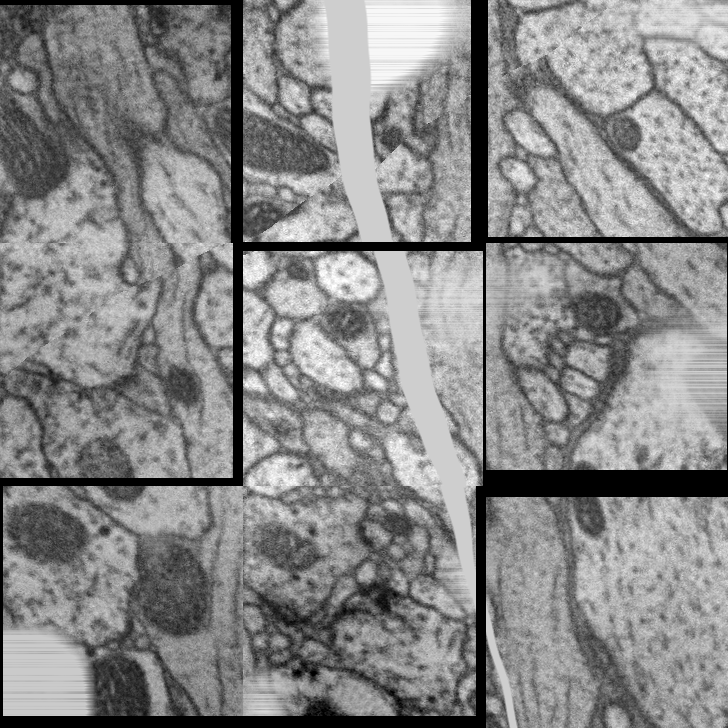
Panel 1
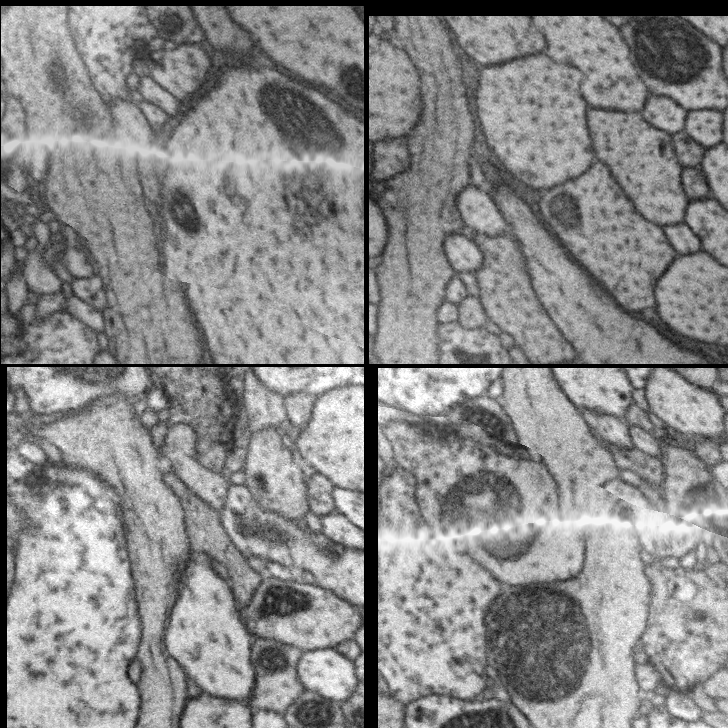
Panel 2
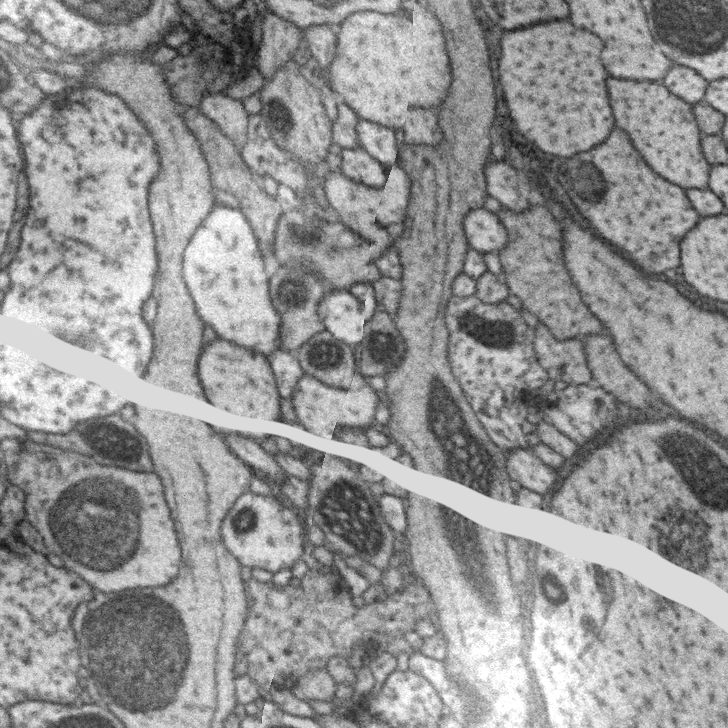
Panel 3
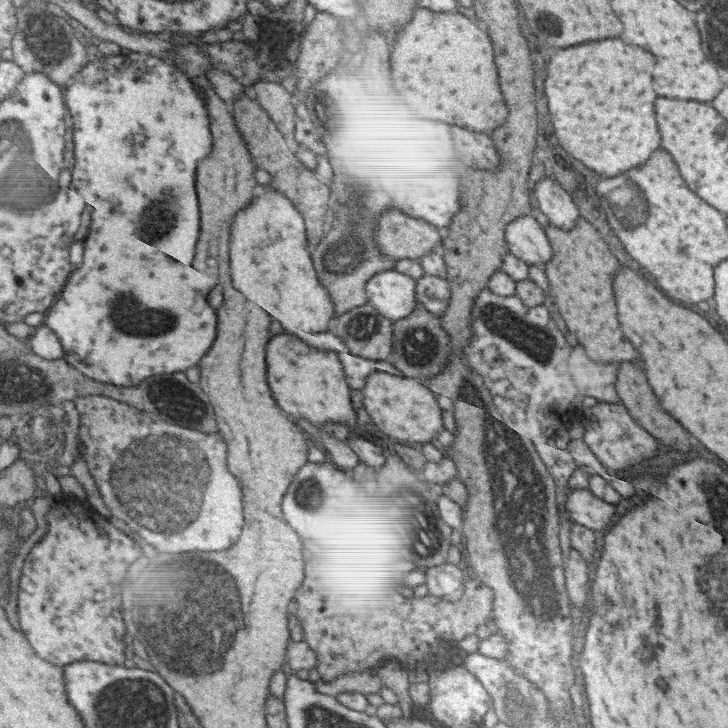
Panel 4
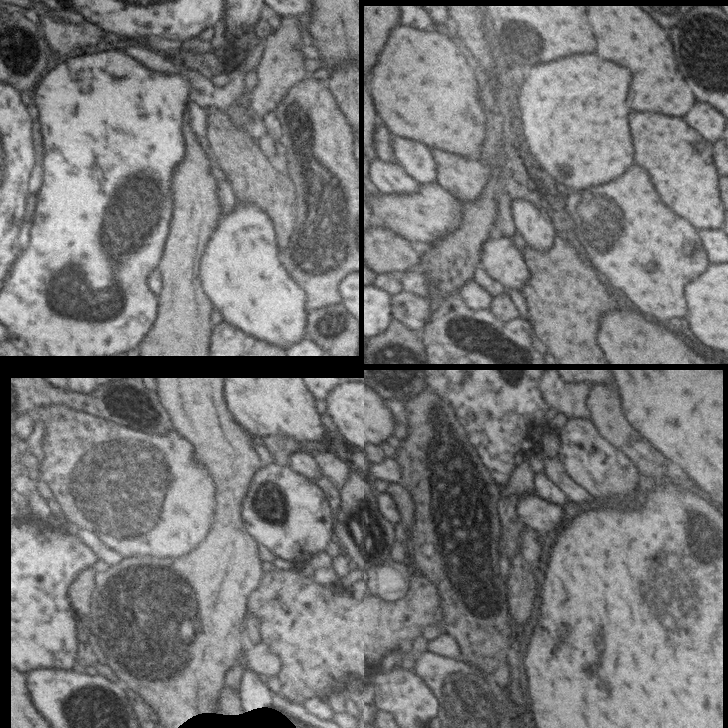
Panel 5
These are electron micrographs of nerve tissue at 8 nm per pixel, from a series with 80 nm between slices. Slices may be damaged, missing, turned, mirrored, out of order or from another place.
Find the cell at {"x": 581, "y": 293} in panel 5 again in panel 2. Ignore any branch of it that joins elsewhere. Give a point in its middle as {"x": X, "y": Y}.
{"x": 504, "y": 288}

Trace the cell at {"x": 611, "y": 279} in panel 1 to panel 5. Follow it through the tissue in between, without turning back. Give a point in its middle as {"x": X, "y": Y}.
{"x": 568, "y": 398}

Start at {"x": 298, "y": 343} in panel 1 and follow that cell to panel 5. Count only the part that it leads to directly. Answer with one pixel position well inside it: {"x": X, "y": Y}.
{"x": 362, "y": 412}

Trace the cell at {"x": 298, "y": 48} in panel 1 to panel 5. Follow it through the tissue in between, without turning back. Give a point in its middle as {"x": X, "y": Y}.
{"x": 426, "y": 92}

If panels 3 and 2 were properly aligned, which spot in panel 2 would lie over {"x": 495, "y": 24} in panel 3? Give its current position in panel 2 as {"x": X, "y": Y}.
{"x": 471, "y": 61}

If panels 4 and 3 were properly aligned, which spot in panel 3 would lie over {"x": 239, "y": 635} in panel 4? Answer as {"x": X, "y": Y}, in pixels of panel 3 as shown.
{"x": 185, "y": 668}

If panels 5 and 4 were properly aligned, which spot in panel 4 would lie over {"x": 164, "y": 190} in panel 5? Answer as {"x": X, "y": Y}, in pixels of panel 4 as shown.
{"x": 193, "y": 189}

